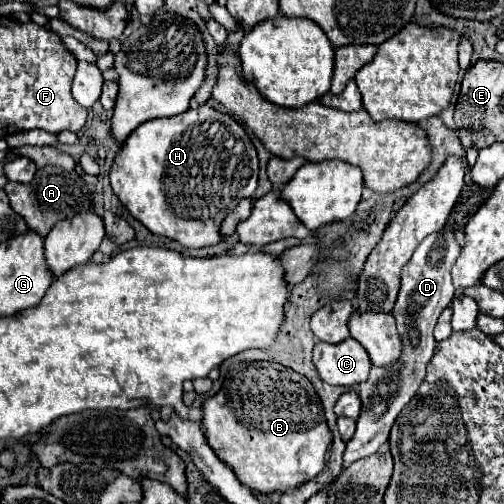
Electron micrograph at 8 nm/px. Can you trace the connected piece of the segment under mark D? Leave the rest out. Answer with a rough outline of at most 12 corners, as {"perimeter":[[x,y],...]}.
{"perimeter":[[451,226],[401,272],[401,356],[359,384],[343,468],[375,454],[415,396],[453,300]]}

